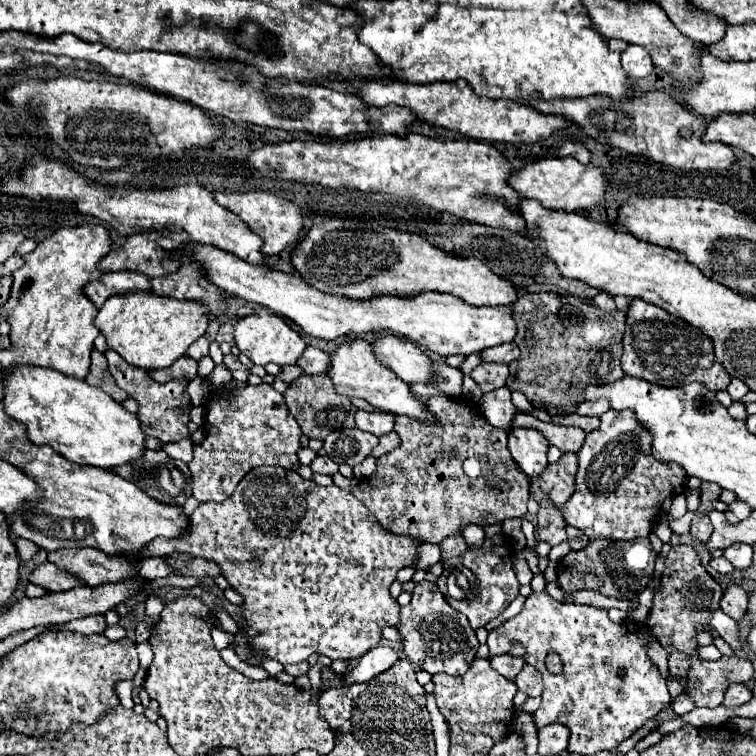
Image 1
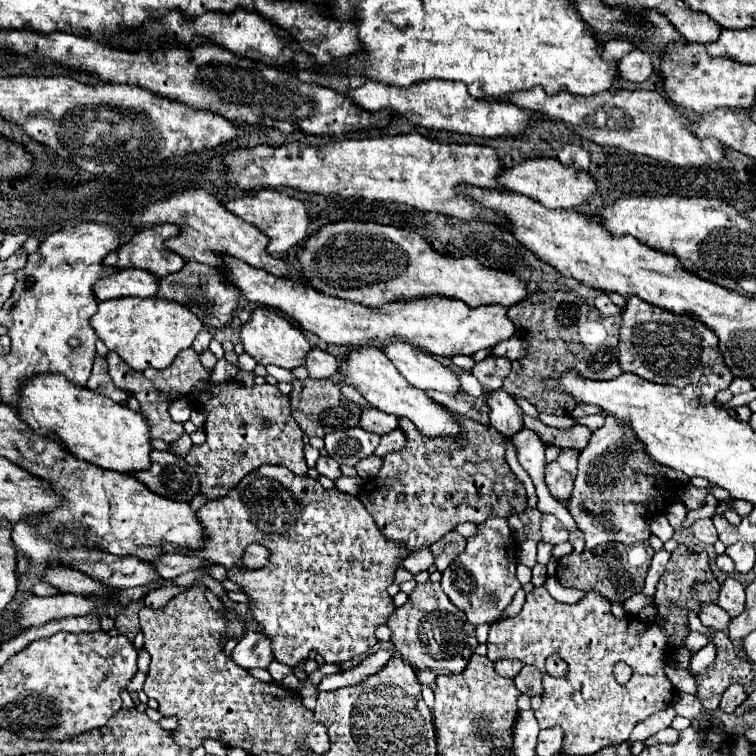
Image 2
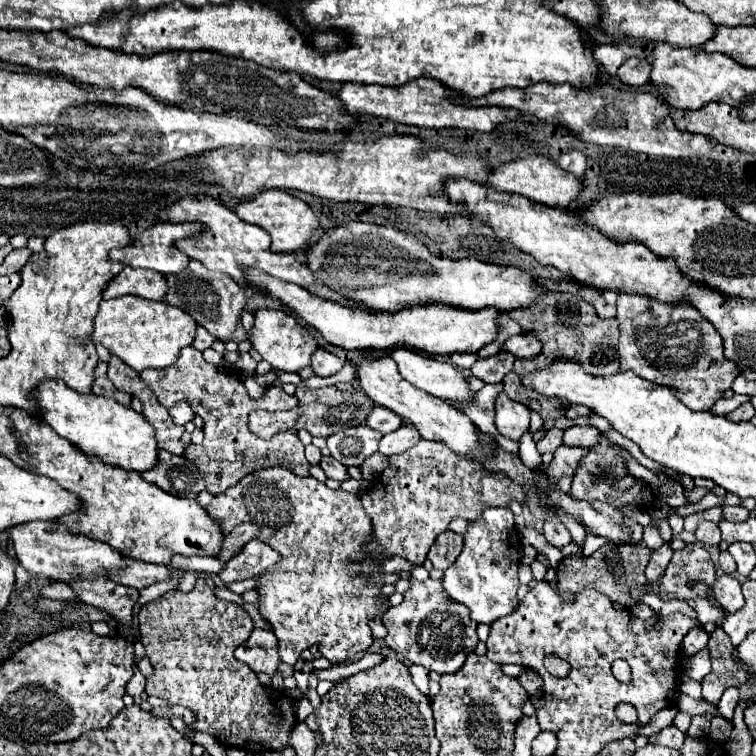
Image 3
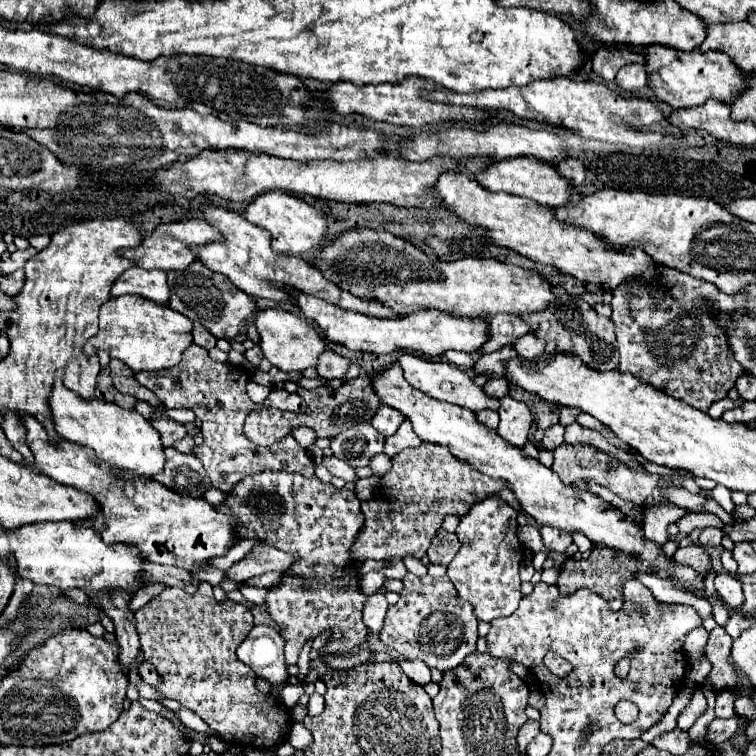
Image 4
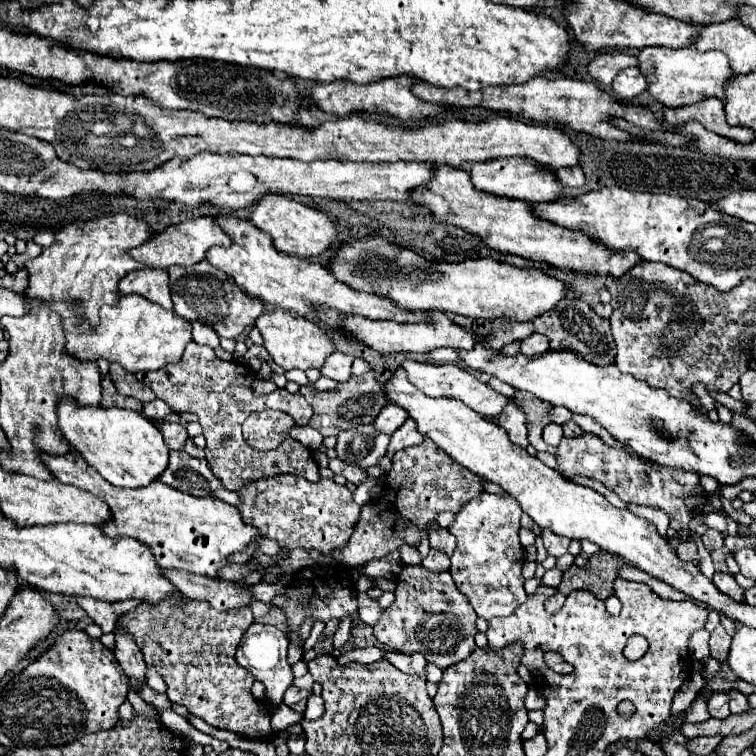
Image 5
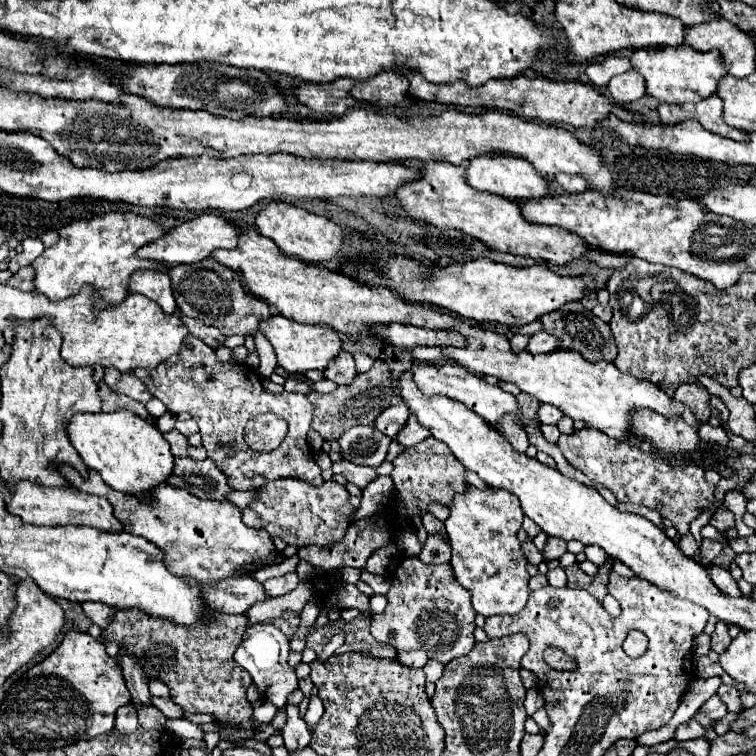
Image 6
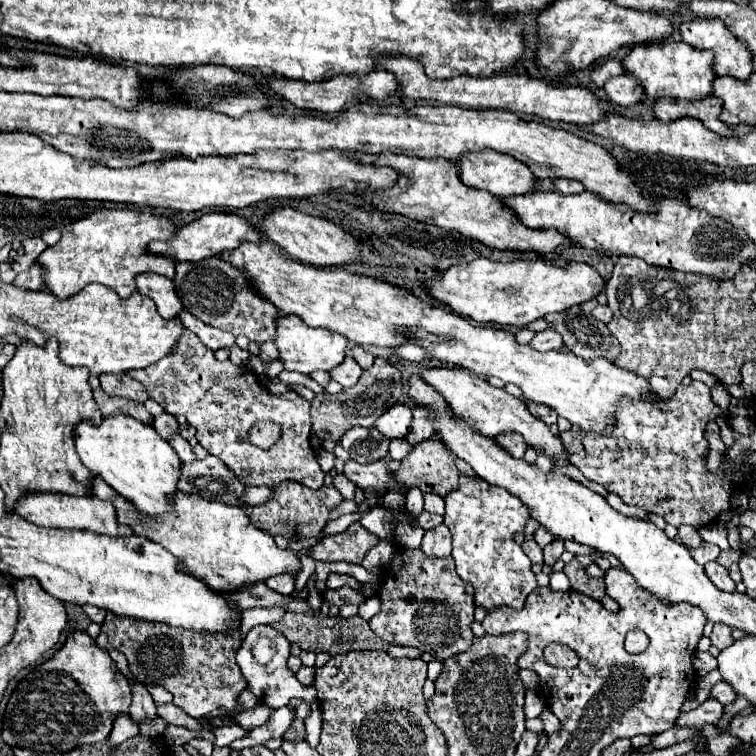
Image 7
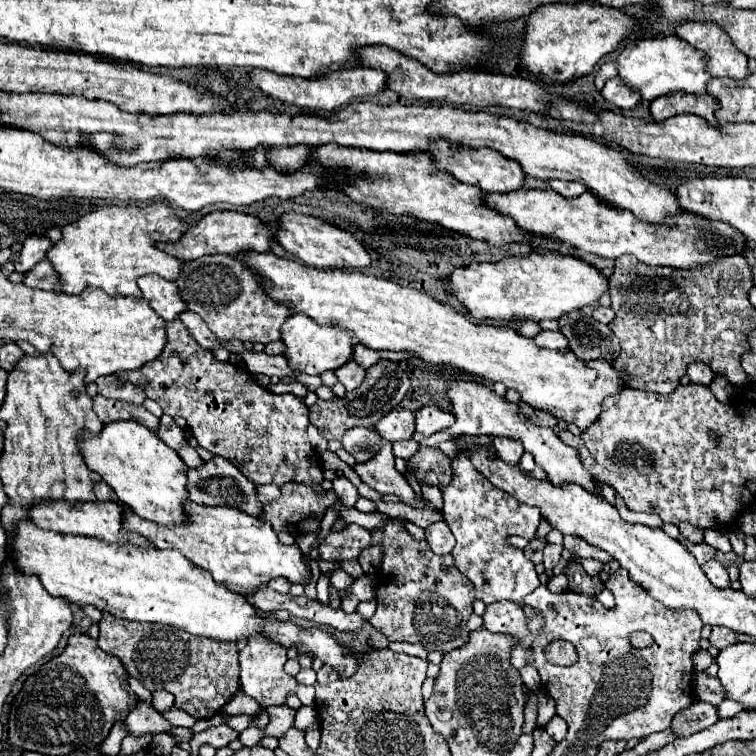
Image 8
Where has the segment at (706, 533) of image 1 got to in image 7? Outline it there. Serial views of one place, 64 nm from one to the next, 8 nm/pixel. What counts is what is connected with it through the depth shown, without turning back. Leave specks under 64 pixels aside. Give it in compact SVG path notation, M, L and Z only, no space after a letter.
M702 542L698 548L692 548L690 552L692 552L694 560L696 560L698 564L702 564L702 566L704 566L706 562L710 562L710 560L716 560L716 558L718 558L718 554L720 554L720 548L718 548L718 546L714 546L714 544Z

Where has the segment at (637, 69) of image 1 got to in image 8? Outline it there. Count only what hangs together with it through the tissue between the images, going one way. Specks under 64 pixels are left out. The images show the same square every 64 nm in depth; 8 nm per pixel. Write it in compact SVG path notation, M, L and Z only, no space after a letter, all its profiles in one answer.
M616 76L616 78L610 78L610 80L606 82L606 86L602 88L600 94L604 96L606 102L614 104L614 106L620 108L620 110L634 108L634 106L640 102L640 94L634 92L634 90L630 90L618 76Z

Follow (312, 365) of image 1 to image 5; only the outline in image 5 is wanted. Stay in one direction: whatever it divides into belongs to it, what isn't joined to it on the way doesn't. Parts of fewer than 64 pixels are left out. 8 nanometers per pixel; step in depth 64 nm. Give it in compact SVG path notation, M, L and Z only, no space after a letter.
M332 352L332 356L328 356L328 360L324 362L324 368L320 372L322 372L322 376L332 378L336 382L348 382L352 376L352 360L354 360L354 356L350 356L350 354Z

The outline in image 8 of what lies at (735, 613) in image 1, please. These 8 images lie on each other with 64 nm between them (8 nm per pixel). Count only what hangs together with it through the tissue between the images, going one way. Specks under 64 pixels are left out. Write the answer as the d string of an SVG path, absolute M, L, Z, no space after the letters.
M708 560L708 562L704 562L704 564L702 564L702 570L704 570L704 574L712 580L712 584L718 584L718 588L730 586L728 572L726 572L726 568L724 568L718 560Z

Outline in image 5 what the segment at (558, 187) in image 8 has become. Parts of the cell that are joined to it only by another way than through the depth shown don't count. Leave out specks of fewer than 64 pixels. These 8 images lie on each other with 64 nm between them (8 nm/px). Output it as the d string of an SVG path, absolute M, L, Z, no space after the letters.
M576 166L574 170L572 168L560 170L560 172L556 172L556 176L568 188L580 188L580 186L584 186L584 172L582 172L580 166Z

